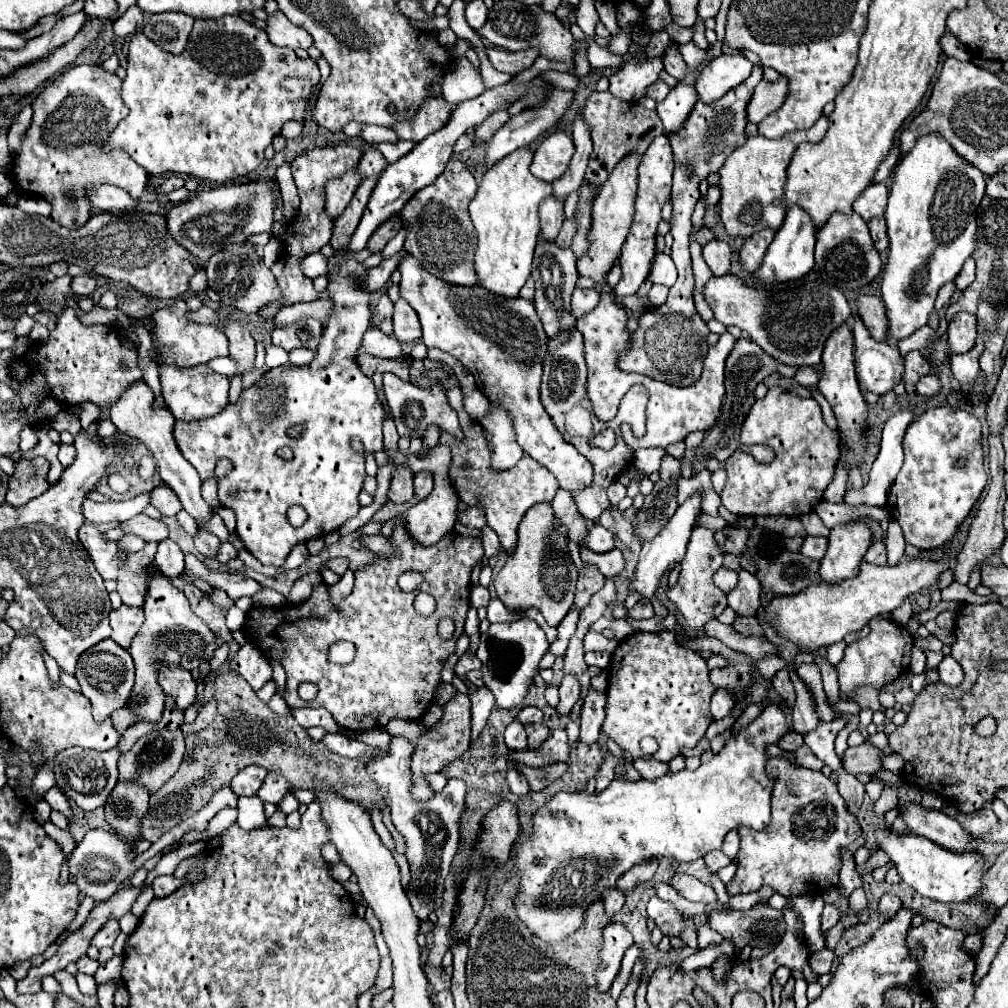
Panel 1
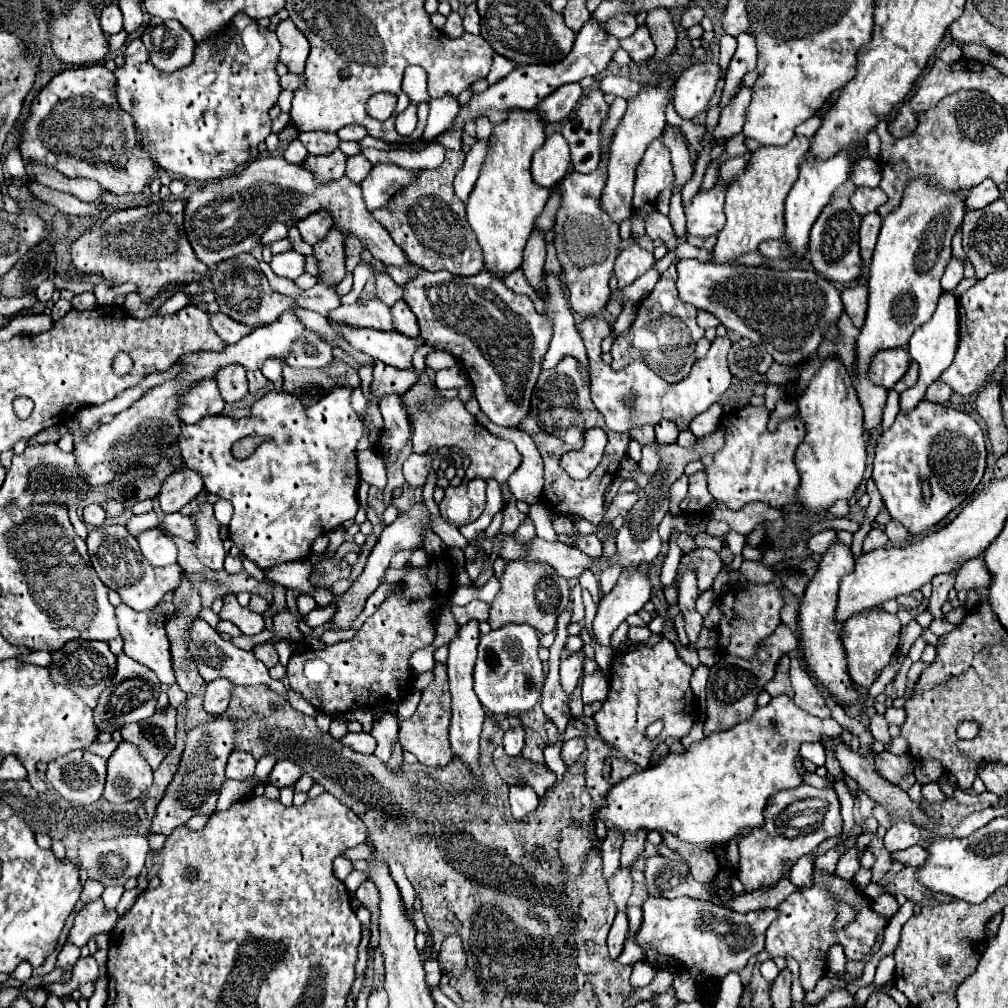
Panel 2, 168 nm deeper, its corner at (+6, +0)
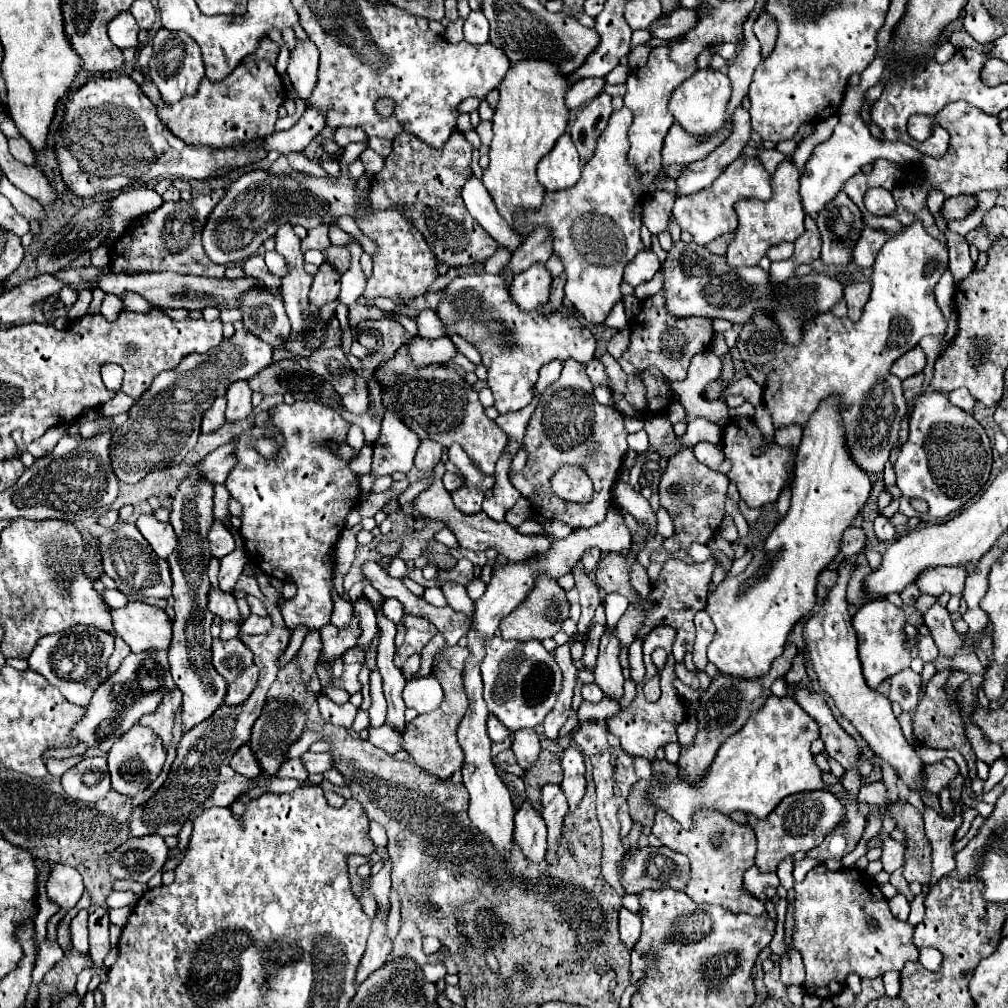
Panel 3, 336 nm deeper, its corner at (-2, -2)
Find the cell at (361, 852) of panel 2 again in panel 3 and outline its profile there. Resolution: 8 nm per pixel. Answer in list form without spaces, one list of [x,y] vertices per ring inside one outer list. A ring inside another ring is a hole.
[[[371,822],[371,840],[375,846],[381,846],[381,848],[387,846],[387,834],[377,822]]]

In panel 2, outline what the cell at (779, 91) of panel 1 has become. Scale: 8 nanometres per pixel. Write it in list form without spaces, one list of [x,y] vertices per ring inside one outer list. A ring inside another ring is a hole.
[[[741,88],[737,96],[721,110],[721,118],[717,126],[713,128],[713,138],[733,138],[741,134],[741,128],[745,124],[745,110],[751,102],[751,88]]]

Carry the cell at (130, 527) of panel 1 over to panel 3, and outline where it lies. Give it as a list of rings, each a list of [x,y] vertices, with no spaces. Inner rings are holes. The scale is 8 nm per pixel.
[[[213,520],[207,538],[209,538],[211,556],[215,556],[215,558],[221,558],[235,548],[235,540],[233,540],[229,528],[223,526],[223,522],[219,522],[219,520]]]

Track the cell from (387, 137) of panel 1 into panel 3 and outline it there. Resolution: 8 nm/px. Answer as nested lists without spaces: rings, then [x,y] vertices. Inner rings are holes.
[[[341,128],[341,130],[335,130],[335,142],[339,146],[347,146],[351,142],[363,142],[367,138],[367,134],[363,134],[363,130],[357,130],[357,128]]]

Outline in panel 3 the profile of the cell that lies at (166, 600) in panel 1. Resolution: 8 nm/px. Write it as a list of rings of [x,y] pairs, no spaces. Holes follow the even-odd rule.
[[[239,638],[213,640],[213,666],[227,682],[235,680],[251,664],[253,652],[243,642],[239,642]]]

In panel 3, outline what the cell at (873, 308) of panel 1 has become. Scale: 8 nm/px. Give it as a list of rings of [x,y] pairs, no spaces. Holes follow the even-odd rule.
[[[863,282],[863,284],[849,284],[849,286],[845,286],[843,296],[845,296],[847,308],[849,308],[849,314],[847,316],[851,320],[859,320],[861,314],[863,314],[865,304],[869,302],[871,284],[867,284],[867,282]]]

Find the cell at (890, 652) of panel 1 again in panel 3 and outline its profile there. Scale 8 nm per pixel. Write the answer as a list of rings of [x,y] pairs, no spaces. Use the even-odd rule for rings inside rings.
[[[877,598],[873,602],[865,602],[859,608],[859,612],[853,616],[853,628],[855,628],[857,640],[859,640],[857,650],[859,650],[859,658],[863,664],[863,676],[873,690],[877,690],[877,686],[883,680],[909,668],[911,652],[905,648],[905,642],[907,642],[905,624],[907,624],[905,612],[897,606],[893,606],[887,598]]]

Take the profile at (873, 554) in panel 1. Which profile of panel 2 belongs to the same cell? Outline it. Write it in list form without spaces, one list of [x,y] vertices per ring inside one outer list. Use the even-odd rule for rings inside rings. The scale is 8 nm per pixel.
[[[871,528],[871,532],[865,536],[863,552],[871,552],[871,550],[875,550],[875,548],[885,548],[887,544],[889,544],[887,534],[885,534],[881,528]]]

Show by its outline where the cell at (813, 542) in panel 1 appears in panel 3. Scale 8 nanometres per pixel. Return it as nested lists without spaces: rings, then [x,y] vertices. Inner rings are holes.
[[[849,526],[845,532],[843,532],[843,538],[841,538],[841,544],[839,544],[839,552],[847,558],[863,552],[865,548],[865,532],[863,528],[859,526]]]

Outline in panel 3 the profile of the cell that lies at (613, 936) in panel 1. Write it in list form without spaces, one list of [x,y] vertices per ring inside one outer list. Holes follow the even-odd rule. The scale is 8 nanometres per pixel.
[[[623,908],[621,914],[619,914],[619,932],[621,932],[623,944],[631,950],[635,946],[637,938],[641,936],[641,918],[639,918],[639,914],[633,914],[627,908]]]

